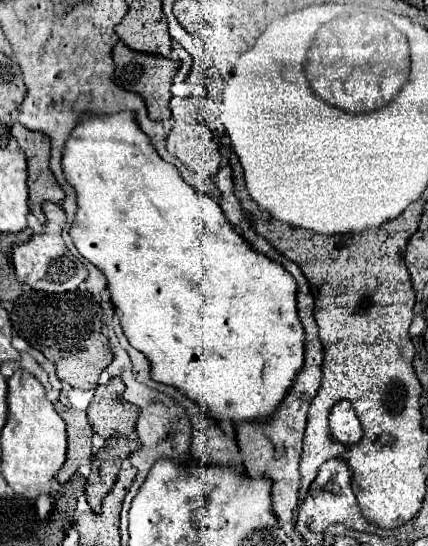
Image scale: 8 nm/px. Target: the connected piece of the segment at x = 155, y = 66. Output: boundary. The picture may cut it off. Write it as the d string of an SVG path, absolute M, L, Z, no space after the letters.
M122 41L116 43L116 47L112 49L112 57L116 63L116 71L114 71L114 83L118 87L124 87L126 91L132 91L136 95L140 95L146 103L148 109L148 117L152 121L162 121L162 119L170 119L170 87L172 87L172 77L176 75L180 61L172 61L172 59L164 59L158 55L148 55L148 53L138 53L138 51L130 51Z

